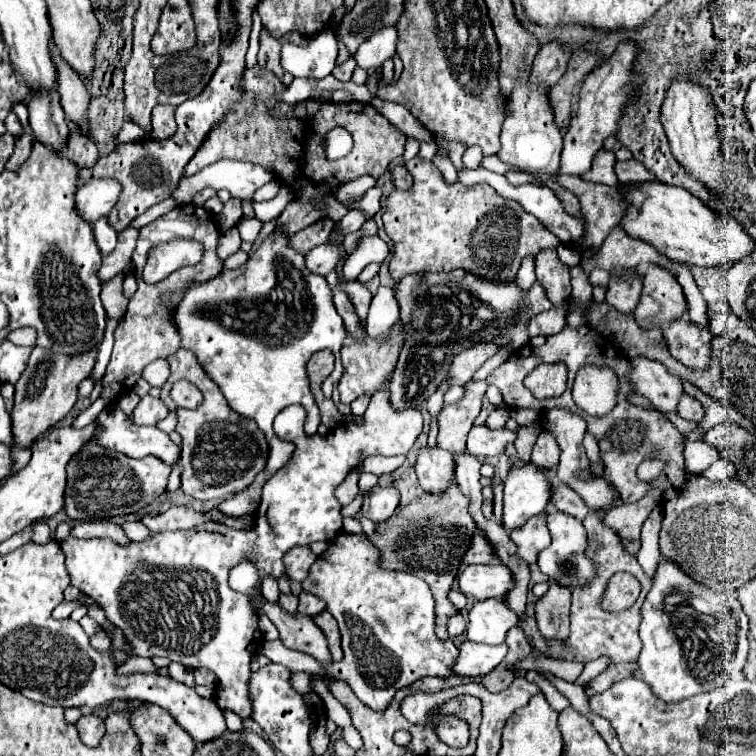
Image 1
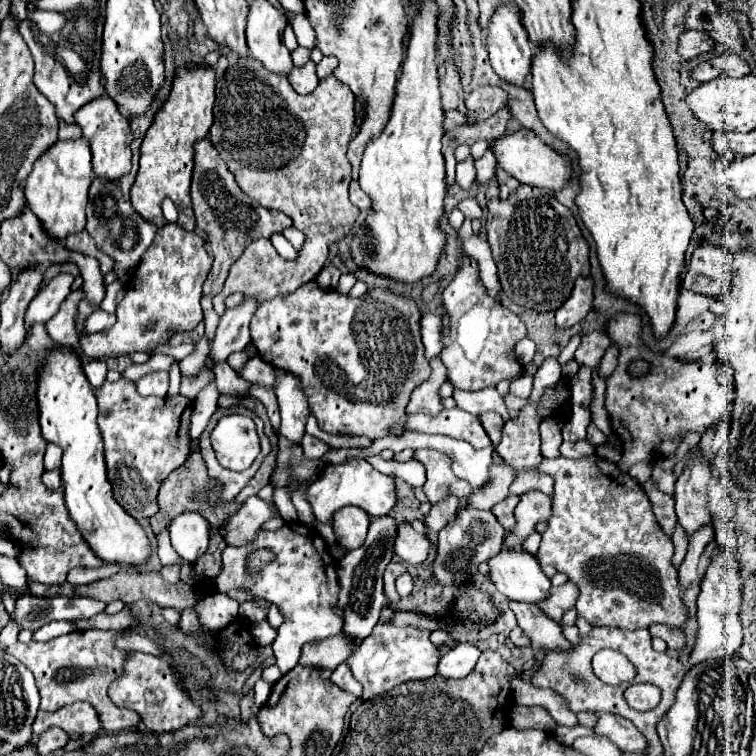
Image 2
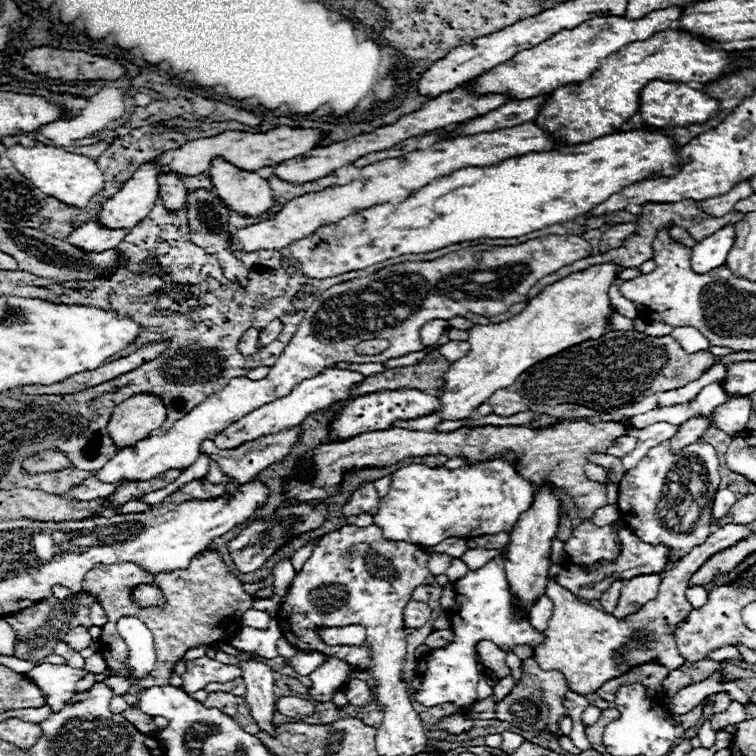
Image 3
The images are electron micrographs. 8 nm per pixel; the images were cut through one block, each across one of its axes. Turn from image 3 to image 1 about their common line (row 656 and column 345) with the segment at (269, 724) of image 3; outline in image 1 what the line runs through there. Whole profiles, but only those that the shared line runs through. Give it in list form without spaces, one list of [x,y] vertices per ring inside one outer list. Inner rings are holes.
[[[350,210],[340,222],[338,222],[338,232],[340,234],[350,234],[356,232],[364,224],[364,214],[358,210]]]

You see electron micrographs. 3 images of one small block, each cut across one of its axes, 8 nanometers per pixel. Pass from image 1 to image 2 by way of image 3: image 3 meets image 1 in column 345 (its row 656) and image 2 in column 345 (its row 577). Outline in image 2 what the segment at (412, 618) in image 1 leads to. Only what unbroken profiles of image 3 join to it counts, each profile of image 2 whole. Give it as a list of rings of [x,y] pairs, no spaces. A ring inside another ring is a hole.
[[[340,664],[334,672],[332,672],[332,678],[330,678],[338,688],[344,688],[346,692],[352,692],[356,698],[362,696],[362,684],[352,676],[350,668],[346,664]]]

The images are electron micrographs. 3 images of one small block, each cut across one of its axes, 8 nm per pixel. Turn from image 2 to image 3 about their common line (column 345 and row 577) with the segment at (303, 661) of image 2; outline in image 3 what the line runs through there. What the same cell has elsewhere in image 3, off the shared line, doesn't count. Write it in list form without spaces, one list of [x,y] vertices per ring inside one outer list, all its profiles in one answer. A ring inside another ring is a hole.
[[[656,574],[656,576],[634,576],[632,580],[626,580],[622,596],[620,596],[618,606],[612,612],[612,616],[626,618],[626,616],[638,612],[646,602],[650,602],[658,596],[660,582],[662,582],[660,574]]]

